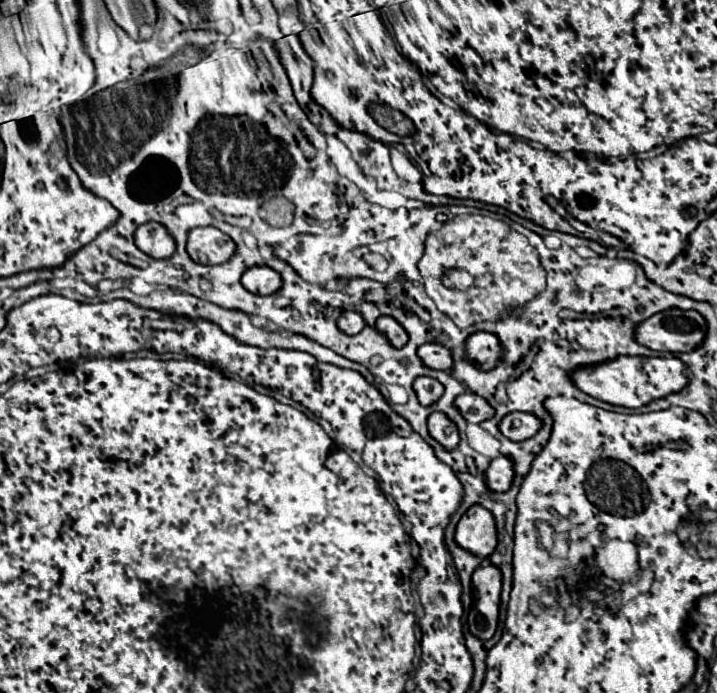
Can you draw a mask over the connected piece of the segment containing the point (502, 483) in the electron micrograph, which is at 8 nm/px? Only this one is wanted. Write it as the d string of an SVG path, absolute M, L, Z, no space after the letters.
M498 456L486 470L488 488L494 492L506 492L514 480L514 462L508 456Z

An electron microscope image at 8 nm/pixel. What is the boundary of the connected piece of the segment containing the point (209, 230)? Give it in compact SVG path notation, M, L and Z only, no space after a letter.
M214 226L196 228L188 234L188 254L200 264L222 264L236 254L234 240Z

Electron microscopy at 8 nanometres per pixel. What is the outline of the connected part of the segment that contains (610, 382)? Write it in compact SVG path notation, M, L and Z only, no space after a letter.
M618 356L612 362L604 362L594 368L584 368L576 370L572 374L576 386L604 402L610 402L614 406L624 406L624 408L642 408L650 404L652 400L666 398L670 394L680 392L688 382L688 366L672 356L672 358L642 358L642 356Z

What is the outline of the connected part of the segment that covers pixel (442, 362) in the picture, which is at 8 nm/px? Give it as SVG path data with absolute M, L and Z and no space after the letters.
M424 344L420 346L418 354L426 366L436 368L436 370L450 370L454 364L452 350L442 344Z

